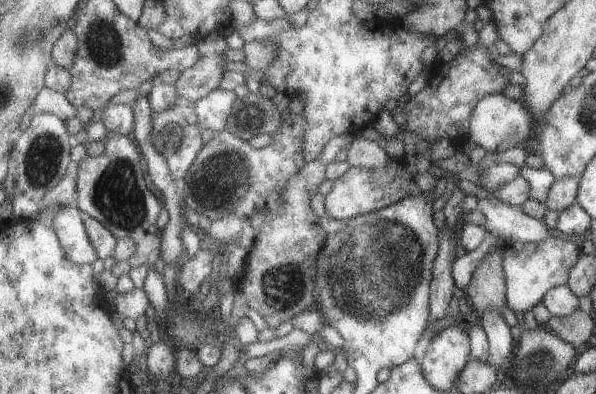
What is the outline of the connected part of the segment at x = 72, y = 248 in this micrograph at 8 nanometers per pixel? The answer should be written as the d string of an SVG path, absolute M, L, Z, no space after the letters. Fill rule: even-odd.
M76 205L66 207L56 217L56 233L60 243L64 245L66 255L78 265L92 265L96 259L100 259L100 253L88 235L88 217L90 215Z

